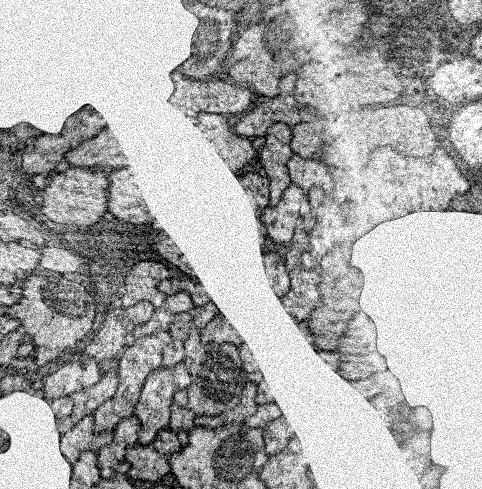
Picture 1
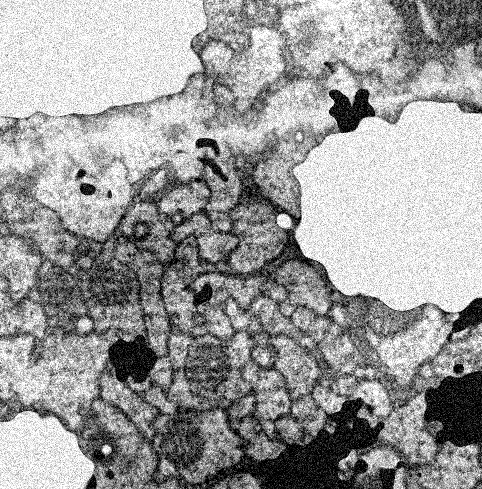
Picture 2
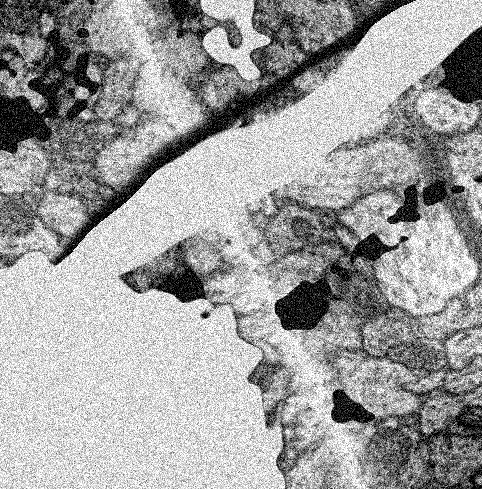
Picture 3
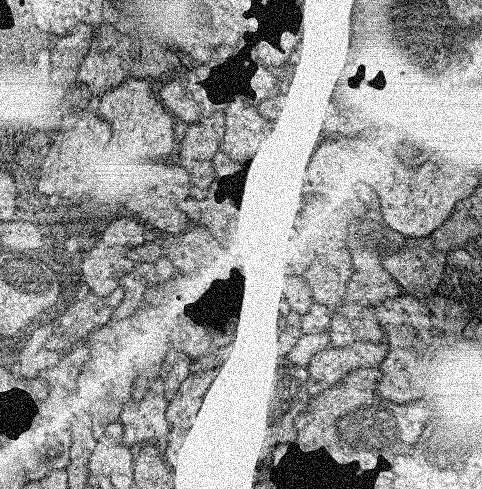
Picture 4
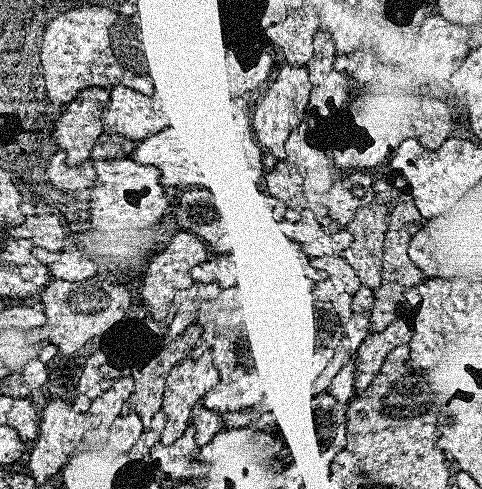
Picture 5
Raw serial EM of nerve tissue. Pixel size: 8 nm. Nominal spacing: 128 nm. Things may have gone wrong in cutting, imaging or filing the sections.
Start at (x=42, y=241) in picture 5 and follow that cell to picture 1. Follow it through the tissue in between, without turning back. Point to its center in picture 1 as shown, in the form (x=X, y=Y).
(x=10, y=225)

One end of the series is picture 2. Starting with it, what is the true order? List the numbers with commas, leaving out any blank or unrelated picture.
2, 1, 3, 4, 5

